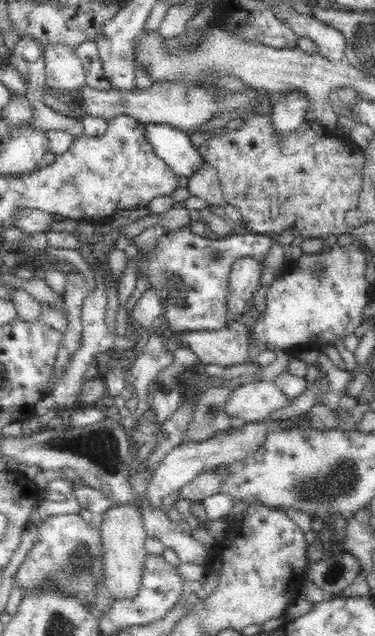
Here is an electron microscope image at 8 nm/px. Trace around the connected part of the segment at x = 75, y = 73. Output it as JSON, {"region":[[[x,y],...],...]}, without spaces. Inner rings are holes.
{"region":[[[60,42],[42,43],[42,57],[47,87],[71,90],[86,84],[81,59],[73,47]]]}

